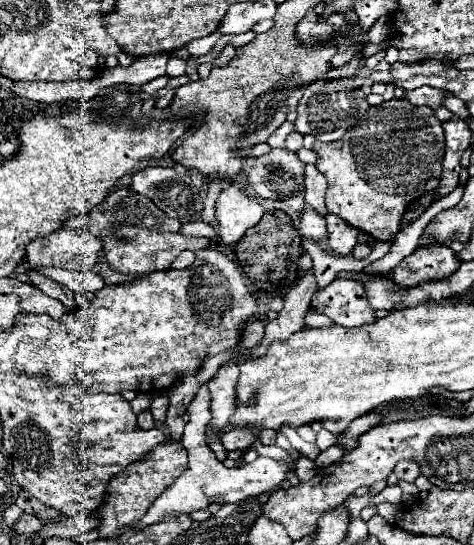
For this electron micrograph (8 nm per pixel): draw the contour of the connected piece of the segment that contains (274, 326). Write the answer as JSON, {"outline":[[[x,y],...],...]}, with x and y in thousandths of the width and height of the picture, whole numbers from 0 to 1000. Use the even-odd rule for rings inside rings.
{"outline":[[[643,499],[639,510],[631,514],[631,521],[605,536],[601,561],[584,576],[584,583],[559,594],[559,617],[555,617],[551,631],[538,635],[534,650],[546,650],[551,642],[559,646],[559,639],[572,628],[605,624],[614,613],[639,606],[643,602],[643,576],[652,572],[652,558],[656,558],[656,547],[665,536],[669,536],[665,506],[660,506],[660,499]]]}

